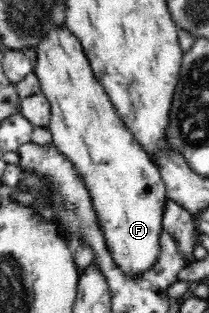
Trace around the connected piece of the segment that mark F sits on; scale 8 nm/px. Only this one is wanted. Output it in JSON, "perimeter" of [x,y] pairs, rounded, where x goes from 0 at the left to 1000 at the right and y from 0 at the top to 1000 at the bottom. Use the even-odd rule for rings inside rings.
{"perimeter":[[[321,83],[244,89],[163,160],[177,173],[163,230],[191,259],[191,294],[239,329],[244,367],[225,403],[249,457],[340,511],[397,569],[464,677],[502,780],[531,799],[550,843],[617,882],[718,863],[761,821],[775,681],[809,633],[756,534],[569,374],[507,288],[455,246],[378,121]]]}

